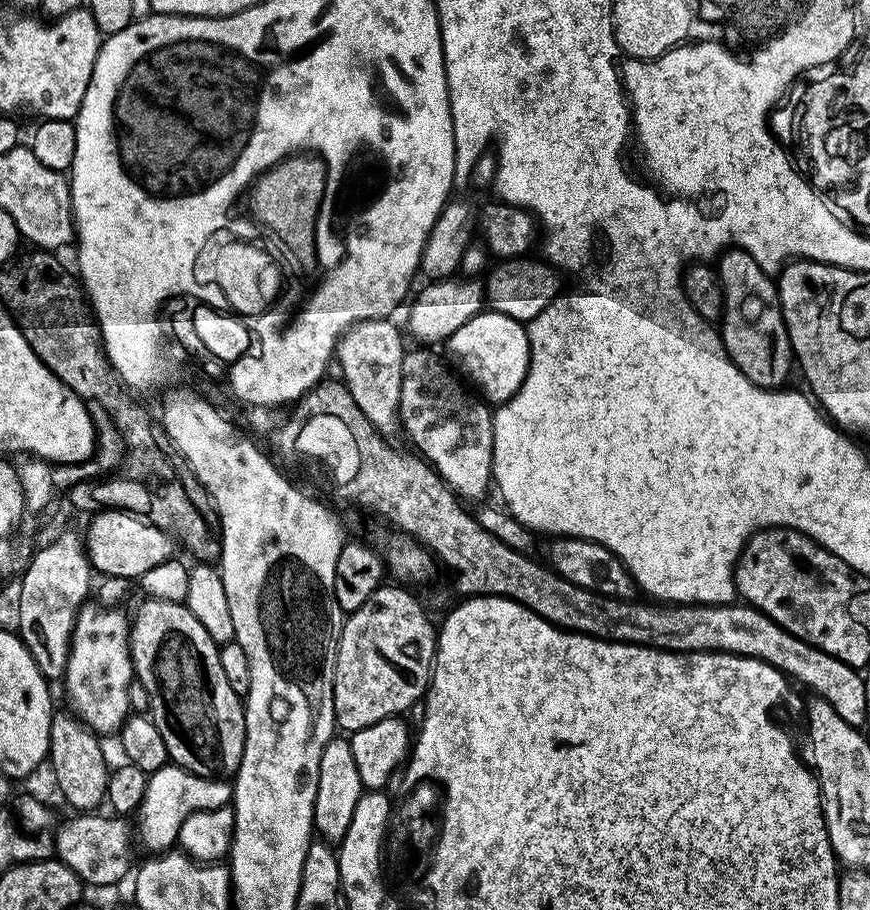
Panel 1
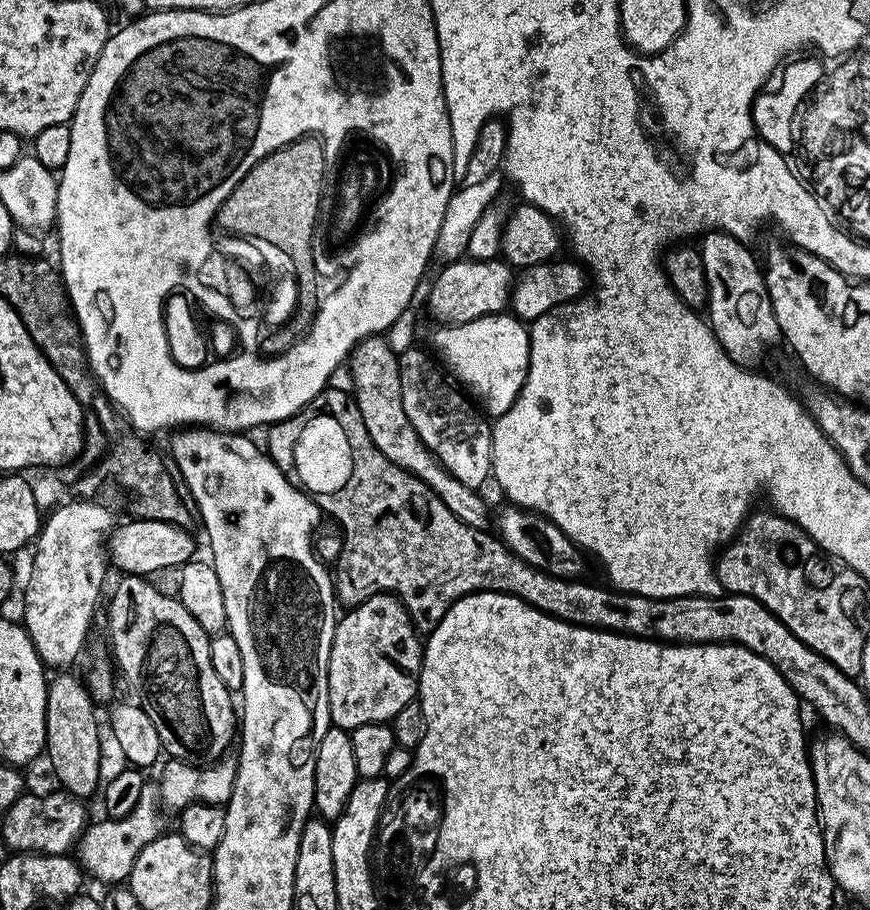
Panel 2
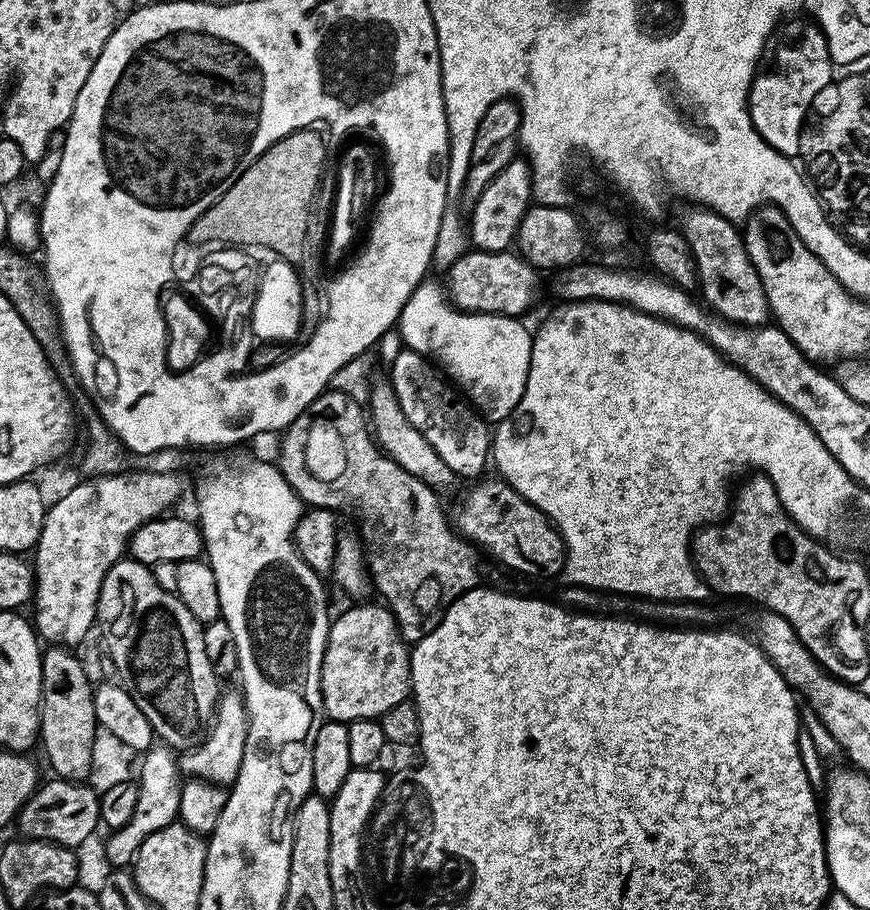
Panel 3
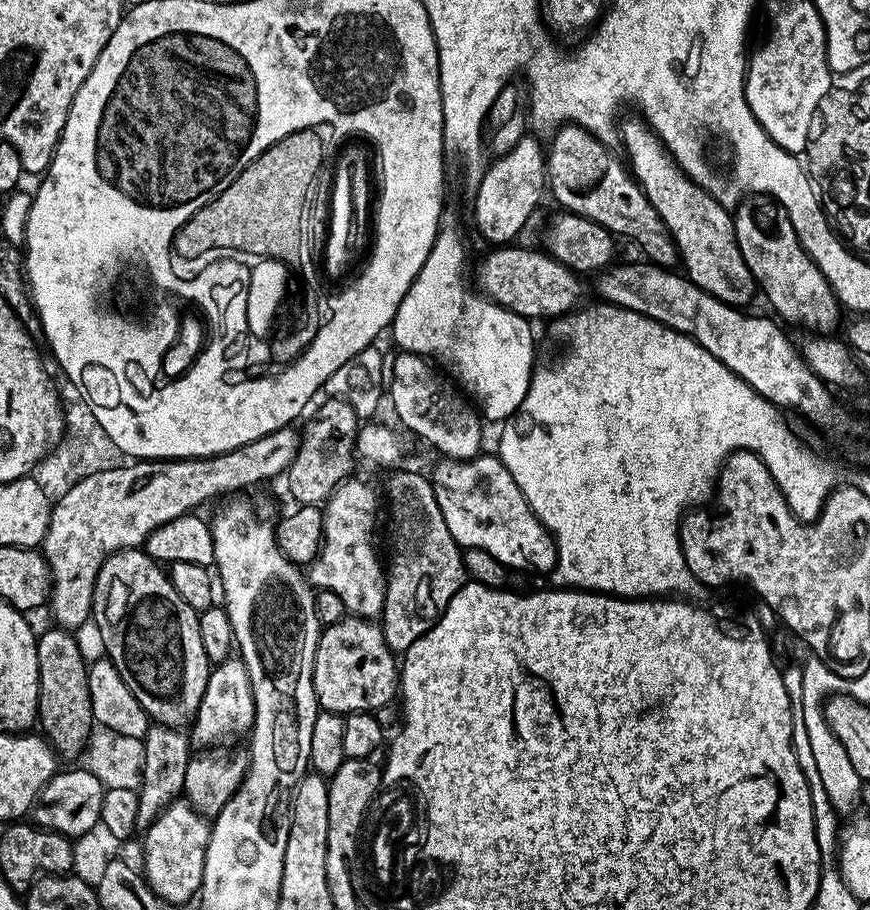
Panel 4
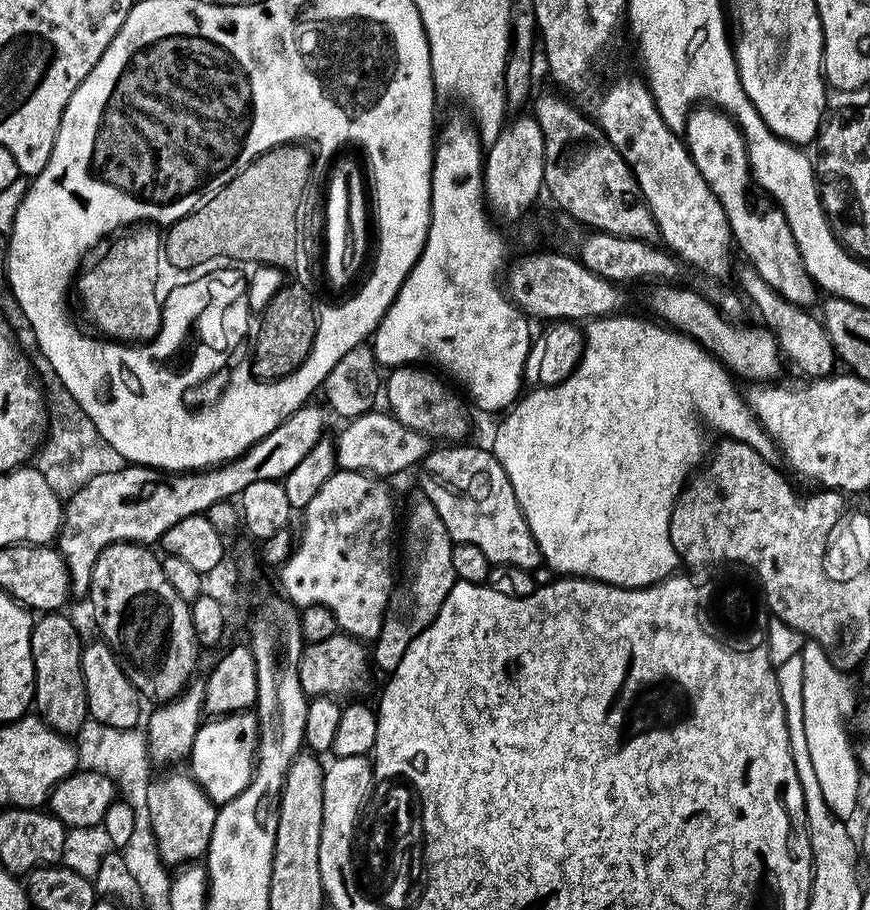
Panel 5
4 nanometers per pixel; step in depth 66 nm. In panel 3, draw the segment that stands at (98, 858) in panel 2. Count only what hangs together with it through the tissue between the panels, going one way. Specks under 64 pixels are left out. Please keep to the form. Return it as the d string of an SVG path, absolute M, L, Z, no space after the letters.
M153 746L143 753L138 764L138 806L134 806L134 818L126 826L115 829L105 840L105 850L113 869L124 870L135 861L138 850L154 830L177 823L182 773L177 753L167 746Z

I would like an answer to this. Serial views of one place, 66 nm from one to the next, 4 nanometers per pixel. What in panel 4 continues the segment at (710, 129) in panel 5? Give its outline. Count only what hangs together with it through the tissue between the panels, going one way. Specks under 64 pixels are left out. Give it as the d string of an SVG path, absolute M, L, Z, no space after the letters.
M763 194L749 195L734 208L734 219L742 258L756 279L762 296L772 303L773 310L777 312L775 315L781 321L789 320L792 324L812 328L808 330L816 334L831 333L841 309L837 301L830 298L828 279L808 255L807 248L802 246L788 212L780 205L780 201Z

